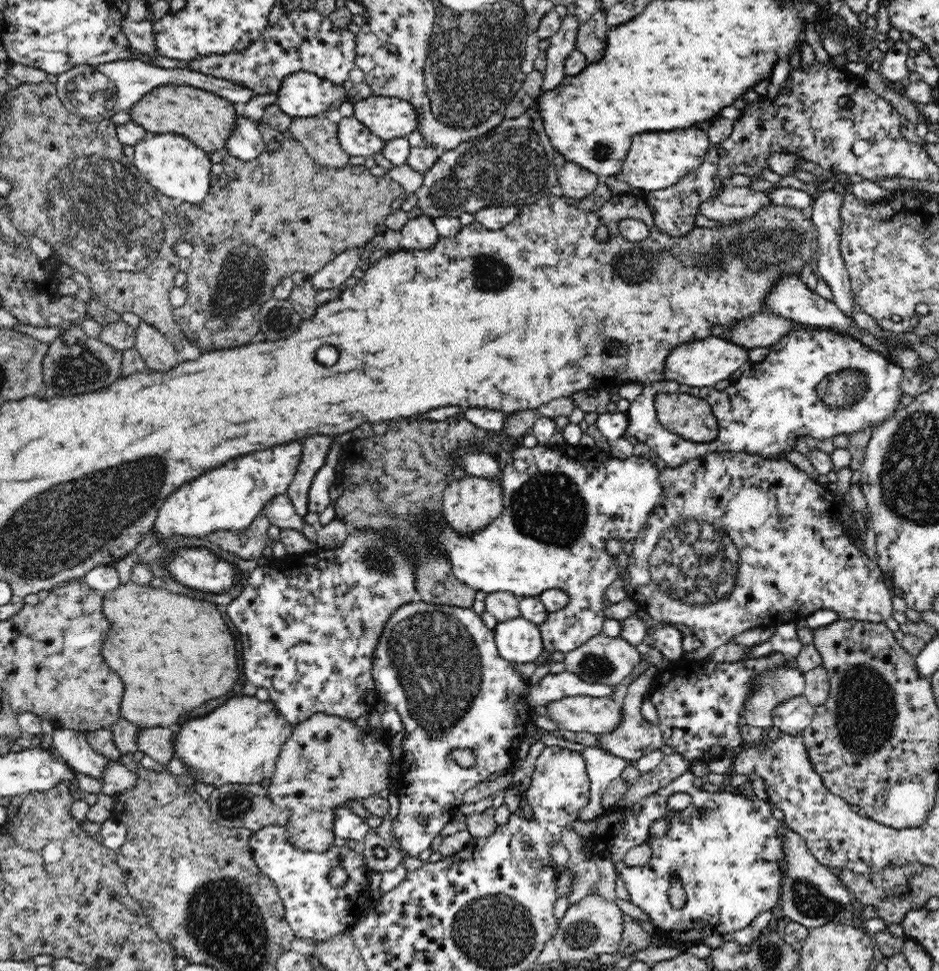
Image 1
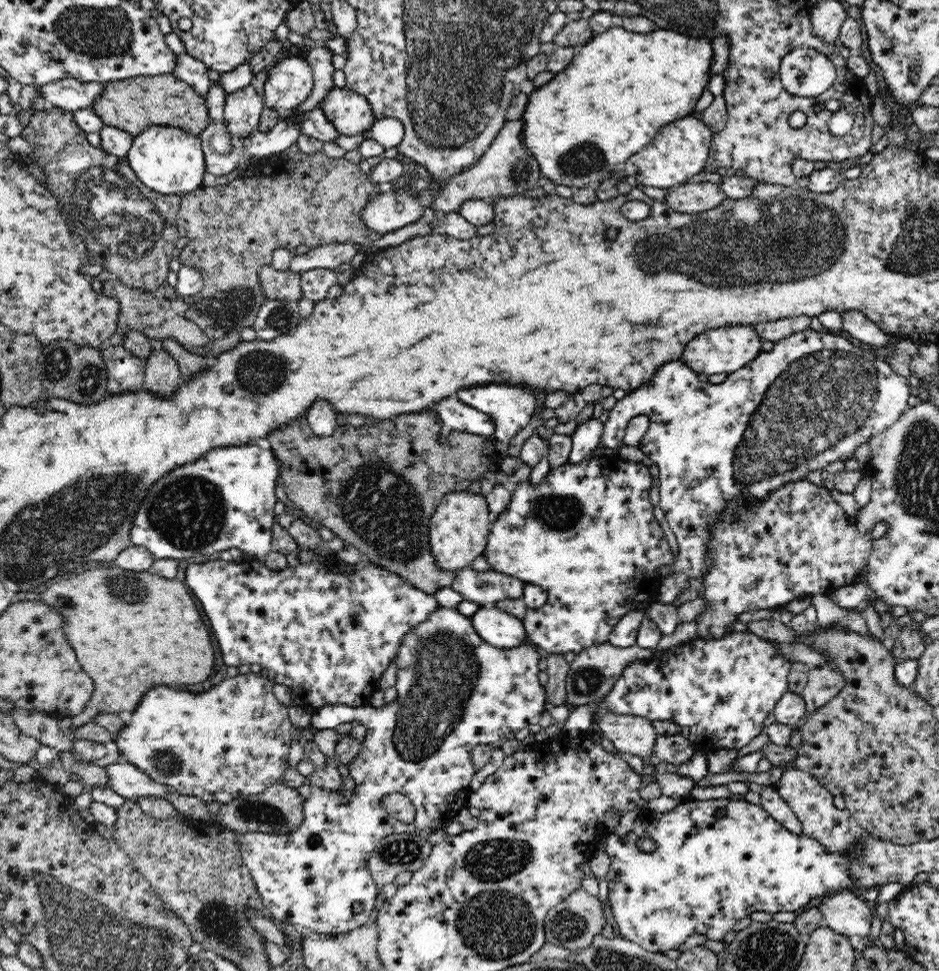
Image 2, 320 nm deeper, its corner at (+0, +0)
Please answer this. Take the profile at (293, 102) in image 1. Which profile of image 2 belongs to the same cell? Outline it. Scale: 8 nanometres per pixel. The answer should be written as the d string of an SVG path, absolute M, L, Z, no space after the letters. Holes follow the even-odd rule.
M302 55L287 56L268 71L263 96L265 106L286 112L297 108L308 100L313 84L308 61Z

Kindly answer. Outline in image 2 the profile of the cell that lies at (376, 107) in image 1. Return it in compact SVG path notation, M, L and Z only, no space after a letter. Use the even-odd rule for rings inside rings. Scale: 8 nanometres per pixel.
M332 87L320 101L319 109L339 134L354 136L371 128L375 118L371 104L348 87Z

